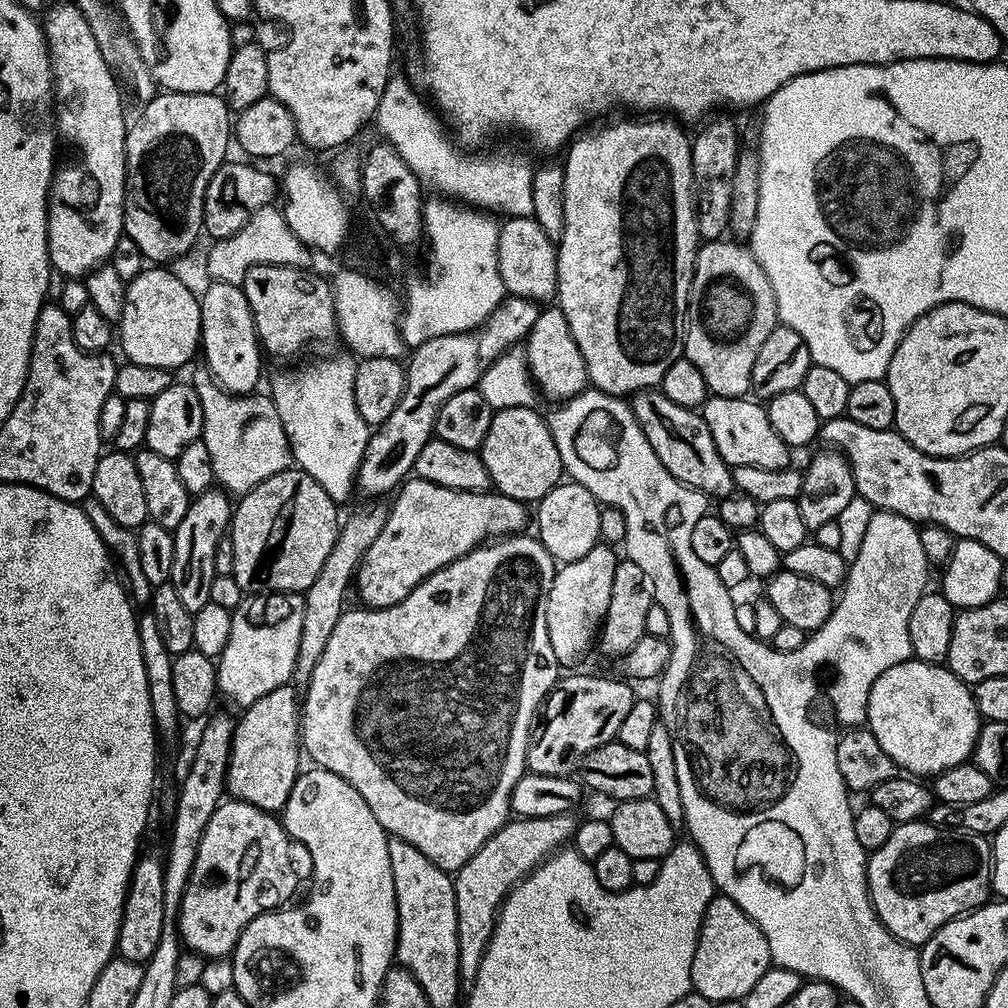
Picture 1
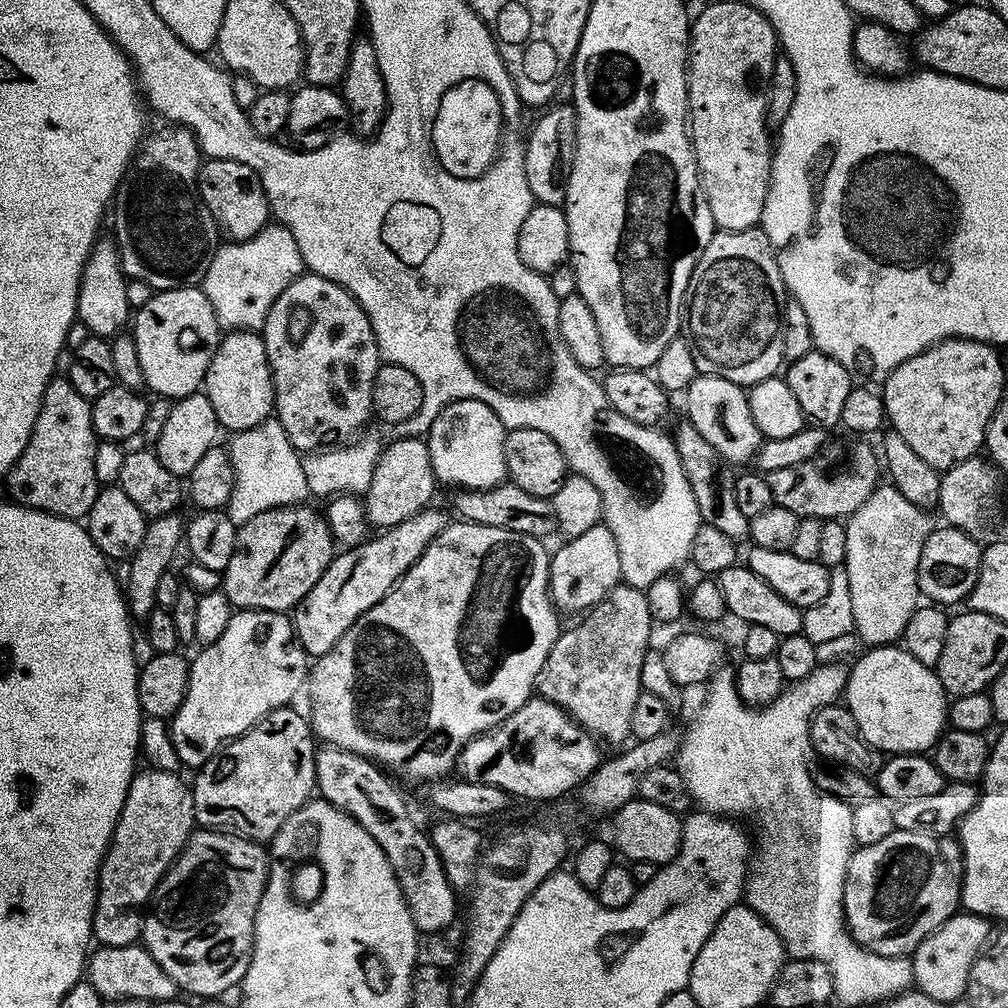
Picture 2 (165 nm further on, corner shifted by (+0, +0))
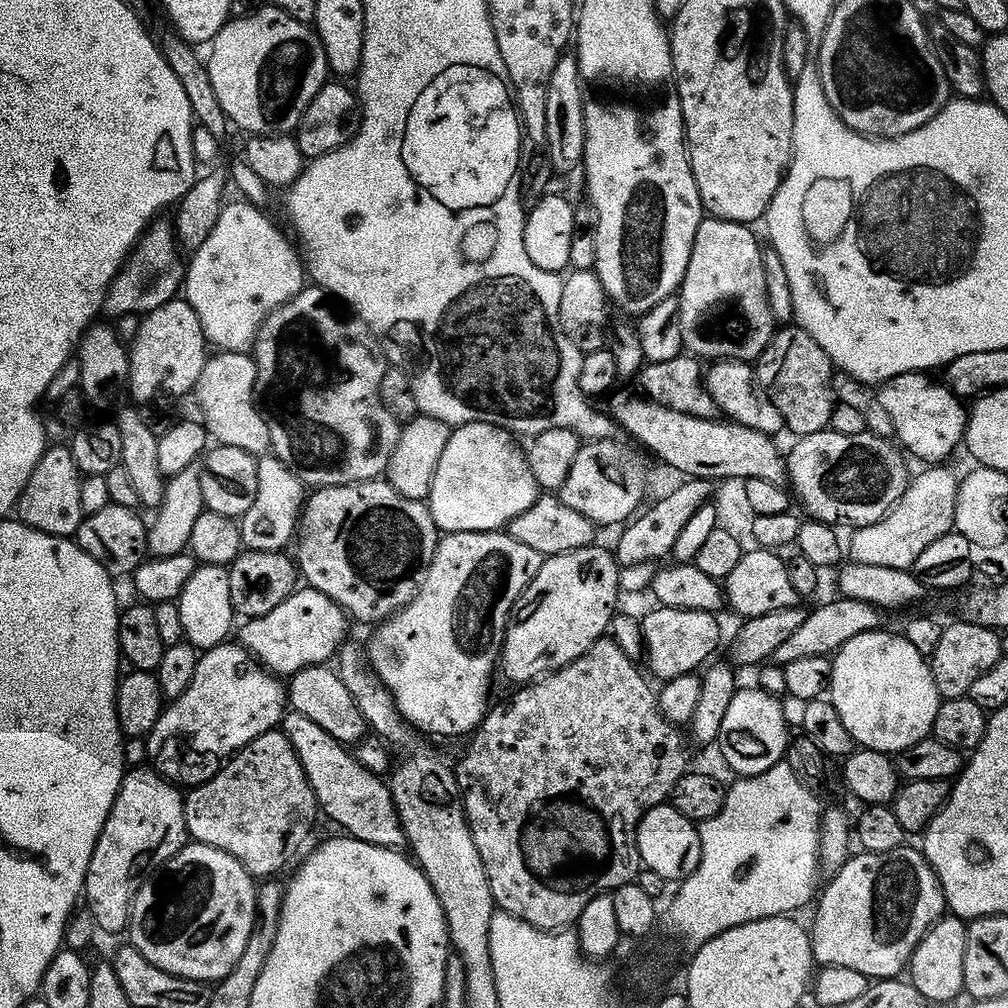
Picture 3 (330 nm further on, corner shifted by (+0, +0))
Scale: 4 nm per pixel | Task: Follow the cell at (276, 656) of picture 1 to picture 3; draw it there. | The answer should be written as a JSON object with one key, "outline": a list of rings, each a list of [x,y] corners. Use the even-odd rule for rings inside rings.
{"outline":[[[225,642],[207,649],[197,659],[190,686],[161,711],[146,737],[148,755],[165,780],[177,786],[195,786],[212,777],[221,758],[239,752],[264,732],[273,731],[283,721],[285,711],[285,685],[261,667],[247,648]]]}

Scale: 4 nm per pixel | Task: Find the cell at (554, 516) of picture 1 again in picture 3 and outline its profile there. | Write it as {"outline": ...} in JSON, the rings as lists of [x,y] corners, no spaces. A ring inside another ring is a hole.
{"outline":[[[592,438],[581,443],[578,458],[574,458],[574,466],[570,466],[570,474],[566,474],[566,482],[562,482],[558,495],[566,506],[578,510],[578,514],[586,514],[593,525],[620,526],[637,515],[647,488],[648,472],[644,469],[644,460],[634,449],[619,444],[616,438]]]}

